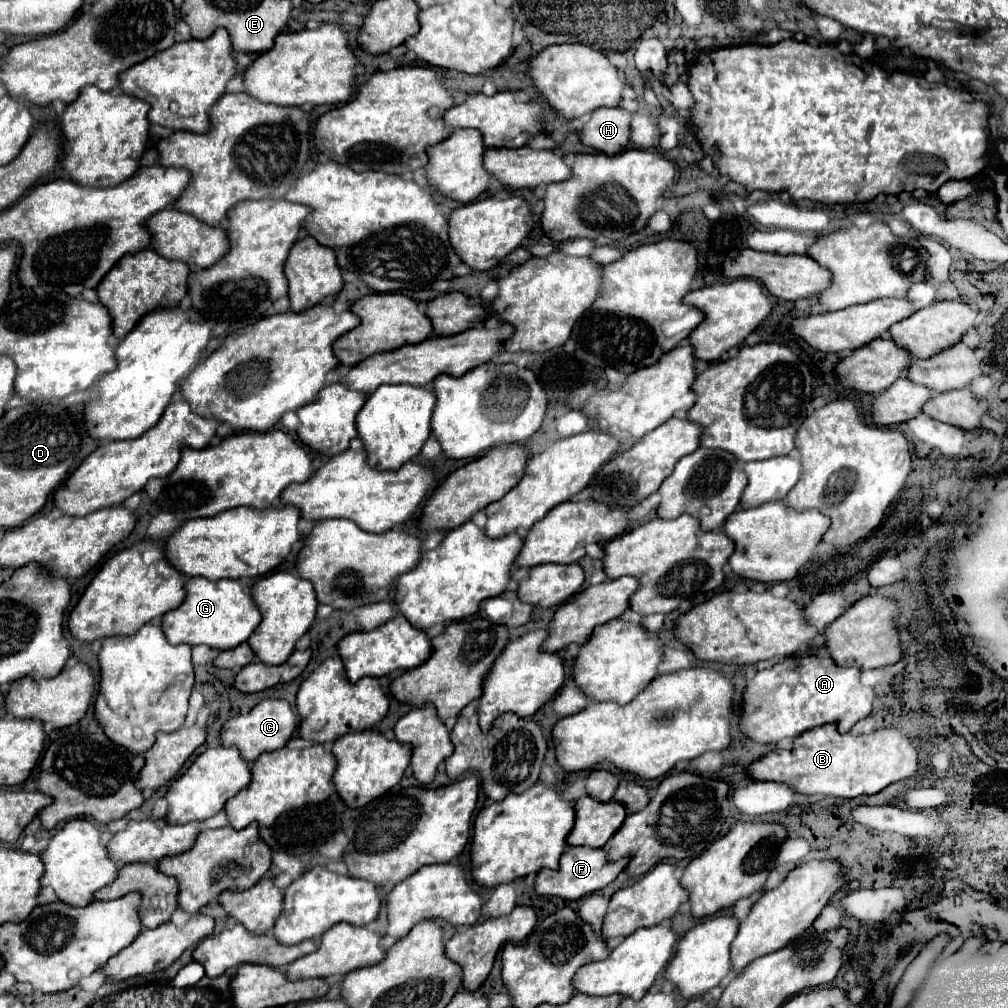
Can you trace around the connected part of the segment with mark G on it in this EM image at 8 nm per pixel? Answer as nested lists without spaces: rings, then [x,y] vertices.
[[[187,578],[185,592],[183,604],[161,618],[161,628],[171,644],[205,644],[209,648],[227,650],[245,642],[261,622],[251,594],[247,594],[237,580],[209,582],[205,578]]]

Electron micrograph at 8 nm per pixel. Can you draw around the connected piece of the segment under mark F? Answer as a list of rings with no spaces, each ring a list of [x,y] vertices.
[[[569,846],[567,852],[563,852],[561,856],[561,864],[559,870],[549,870],[543,868],[537,874],[535,880],[535,892],[539,896],[557,896],[557,898],[565,898],[565,900],[579,900],[587,894],[593,894],[597,890],[603,890],[607,884],[611,884],[627,866],[629,858],[621,858],[617,862],[607,862],[607,848],[583,848],[583,846]]]

